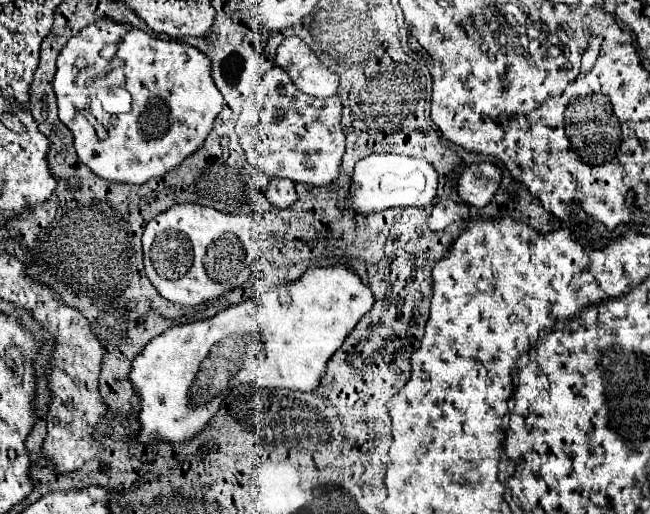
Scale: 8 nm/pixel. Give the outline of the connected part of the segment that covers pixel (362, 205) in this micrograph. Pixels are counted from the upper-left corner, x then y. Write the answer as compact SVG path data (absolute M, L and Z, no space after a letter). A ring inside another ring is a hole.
M371 154L357 162L351 184L351 198L347 208L355 214L379 212L395 206L427 206L437 194L437 172L423 158L395 156L395 154Z

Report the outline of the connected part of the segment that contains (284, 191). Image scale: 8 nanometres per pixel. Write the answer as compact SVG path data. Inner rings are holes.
M271 178L265 194L267 194L267 200L279 208L287 208L297 202L295 182L291 182L289 178Z

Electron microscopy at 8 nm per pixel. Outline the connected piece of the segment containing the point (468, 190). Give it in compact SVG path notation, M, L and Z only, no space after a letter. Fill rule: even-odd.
M479 162L463 168L457 194L465 204L483 208L491 202L501 184L501 170L491 162Z

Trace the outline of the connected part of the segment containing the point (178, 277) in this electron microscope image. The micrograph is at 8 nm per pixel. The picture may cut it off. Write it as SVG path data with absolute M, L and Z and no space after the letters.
M193 202L175 204L147 224L143 232L143 252L145 252L147 278L159 290L159 294L181 306L197 306L207 300L219 298L225 292L243 286L243 282L247 282L249 268L253 260L259 256L257 222L247 214L225 214L211 206L201 206Z

